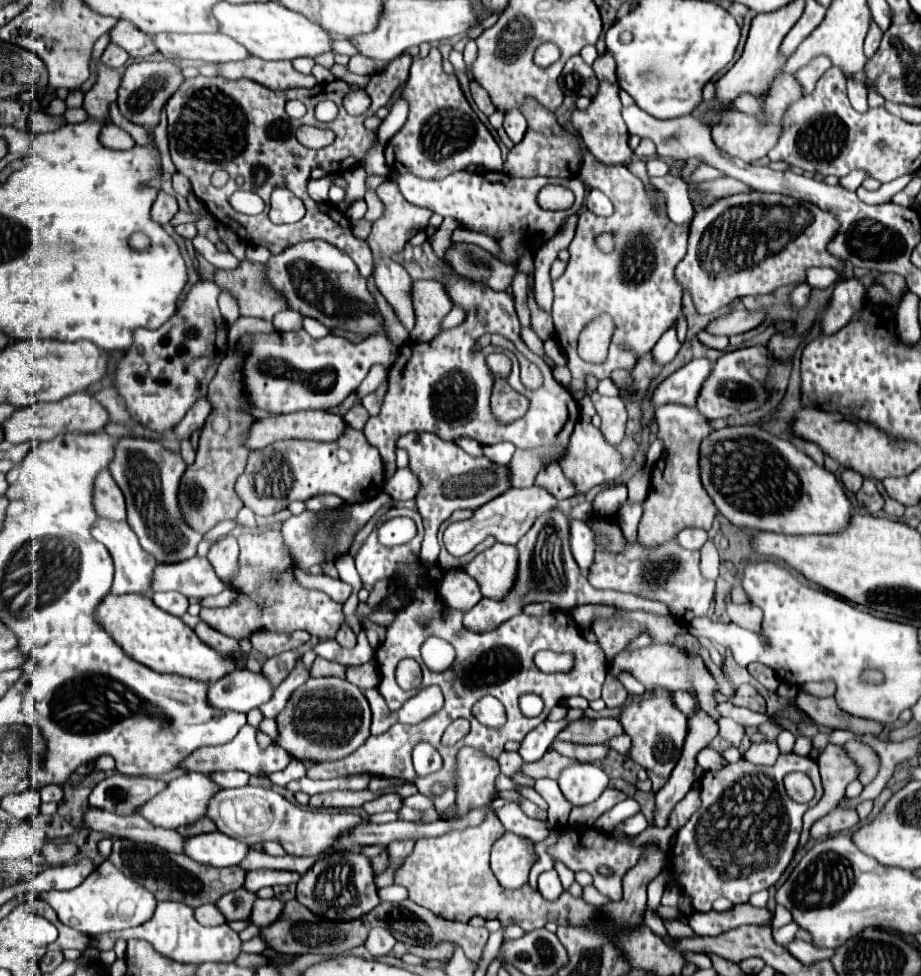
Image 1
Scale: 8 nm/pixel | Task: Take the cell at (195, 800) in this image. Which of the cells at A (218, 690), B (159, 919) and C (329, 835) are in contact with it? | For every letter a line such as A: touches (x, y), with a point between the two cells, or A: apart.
A: apart
B: apart
C: touches (211, 799)

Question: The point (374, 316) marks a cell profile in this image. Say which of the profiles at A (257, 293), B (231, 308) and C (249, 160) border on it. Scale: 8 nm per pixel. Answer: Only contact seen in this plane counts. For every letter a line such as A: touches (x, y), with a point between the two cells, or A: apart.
A: touches (275, 287)
B: apart
C: touches (331, 244)

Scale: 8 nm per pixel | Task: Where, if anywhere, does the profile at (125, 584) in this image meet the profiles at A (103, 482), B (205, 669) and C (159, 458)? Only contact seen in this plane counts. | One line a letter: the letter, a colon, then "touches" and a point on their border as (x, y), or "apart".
A: touches (111, 520)
B: touches (130, 593)
C: touches (140, 544)

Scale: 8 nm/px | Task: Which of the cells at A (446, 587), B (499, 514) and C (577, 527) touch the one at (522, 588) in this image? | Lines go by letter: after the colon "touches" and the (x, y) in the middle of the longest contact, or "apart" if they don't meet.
A: touches (474, 604)
B: touches (533, 523)
C: touches (570, 548)

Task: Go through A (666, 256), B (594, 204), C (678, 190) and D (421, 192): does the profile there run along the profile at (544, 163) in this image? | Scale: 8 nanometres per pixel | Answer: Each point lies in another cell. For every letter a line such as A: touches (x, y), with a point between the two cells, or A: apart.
A: touches (581, 160)
B: apart
C: apart
D: touches (532, 176)

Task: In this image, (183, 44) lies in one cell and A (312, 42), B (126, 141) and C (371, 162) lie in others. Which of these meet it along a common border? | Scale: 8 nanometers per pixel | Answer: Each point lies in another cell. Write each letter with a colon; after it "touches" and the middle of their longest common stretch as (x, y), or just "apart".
A: touches (237, 41)
B: apart
C: apart

